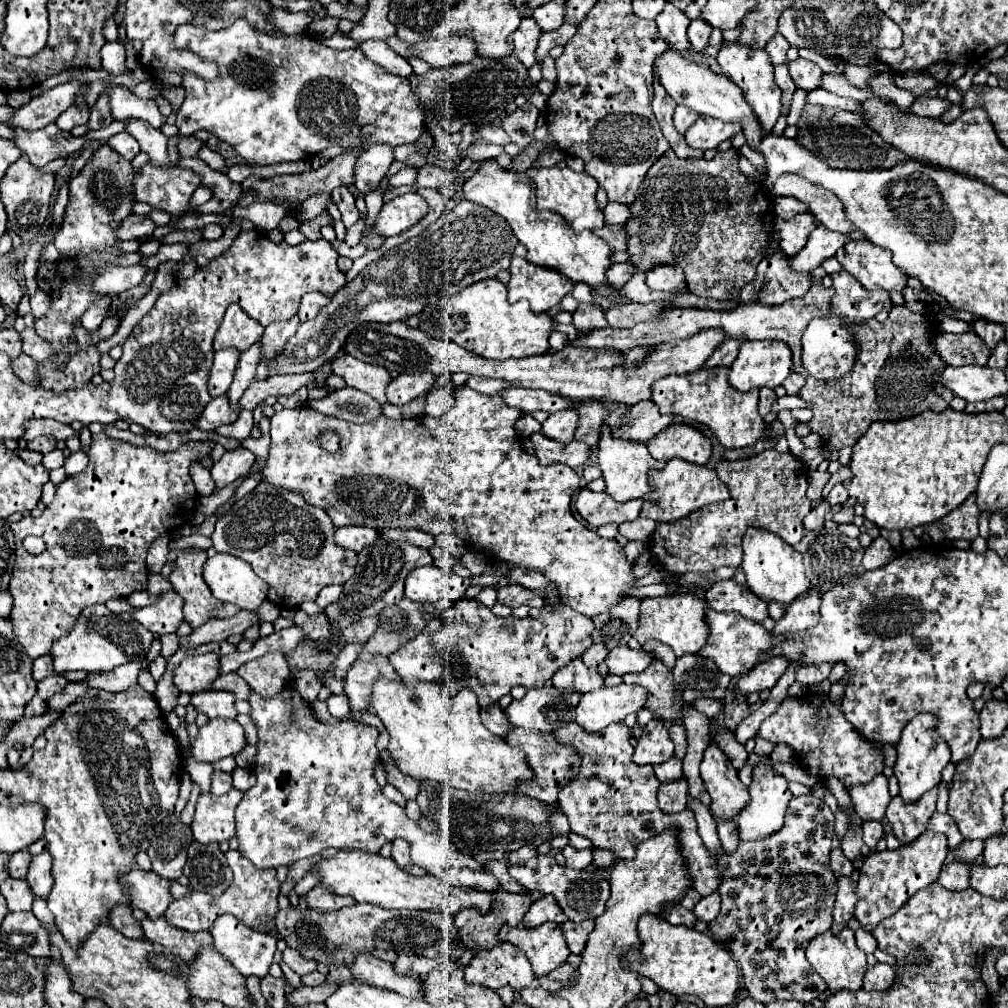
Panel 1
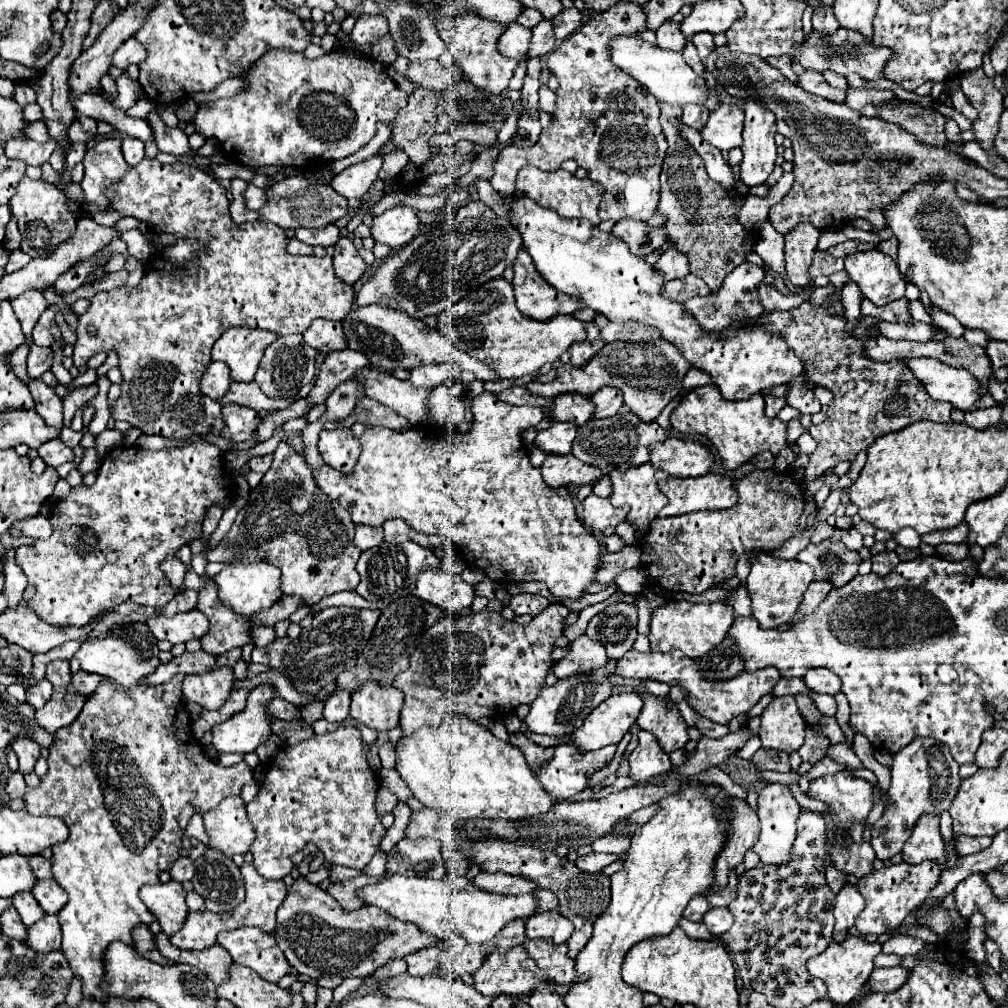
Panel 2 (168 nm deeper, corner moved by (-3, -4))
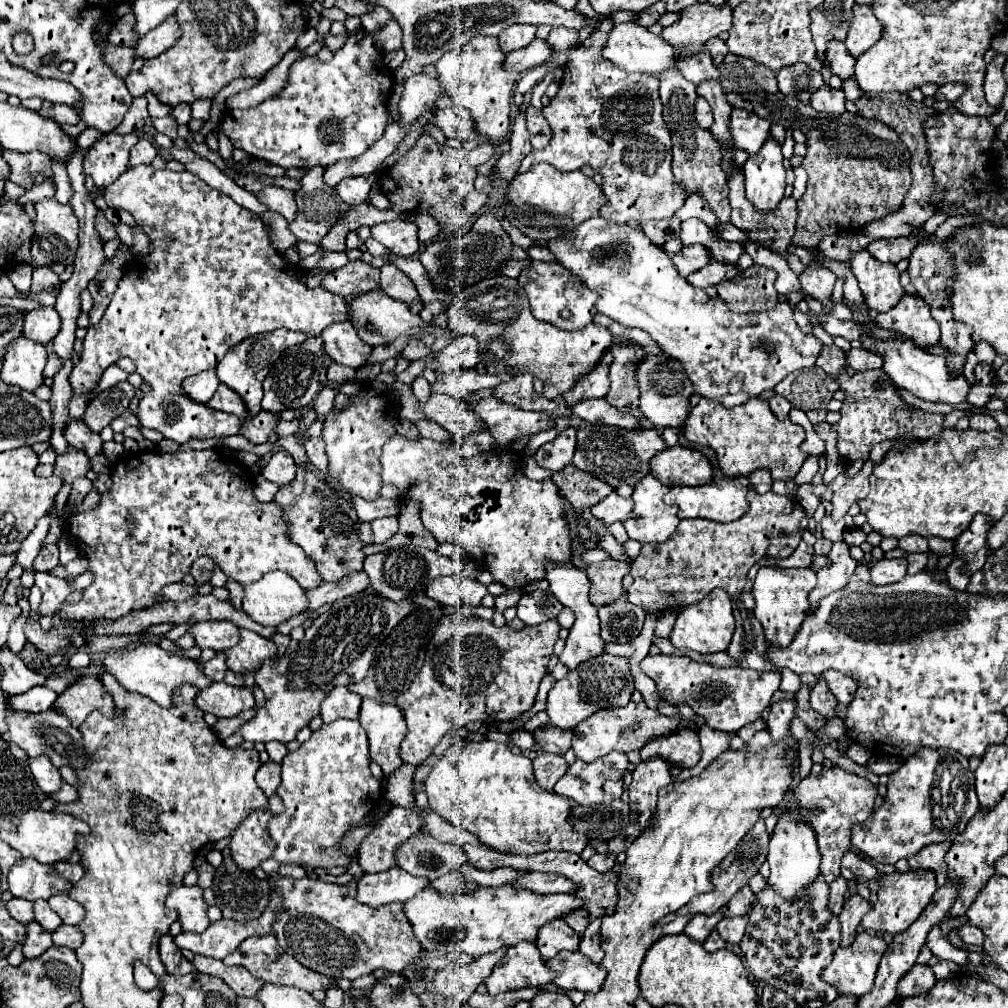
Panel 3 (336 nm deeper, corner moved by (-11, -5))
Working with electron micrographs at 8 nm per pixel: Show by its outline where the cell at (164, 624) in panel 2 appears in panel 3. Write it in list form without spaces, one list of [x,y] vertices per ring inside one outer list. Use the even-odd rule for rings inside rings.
[[[226,620],[192,622],[188,626],[188,634],[194,636],[198,648],[212,648],[216,652],[238,642],[238,628]]]

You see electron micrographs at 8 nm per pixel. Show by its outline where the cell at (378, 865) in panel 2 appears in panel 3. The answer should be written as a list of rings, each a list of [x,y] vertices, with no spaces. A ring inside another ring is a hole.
[[[394,806],[358,846],[356,860],[362,866],[362,870],[368,874],[376,874],[392,868],[392,854],[396,846],[400,846],[400,842],[406,842],[412,834],[416,834],[418,824],[418,814],[414,810]]]

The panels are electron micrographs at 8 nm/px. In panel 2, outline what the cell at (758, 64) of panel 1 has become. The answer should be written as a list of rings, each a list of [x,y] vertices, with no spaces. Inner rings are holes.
[[[748,101],[744,105],[744,159],[740,163],[740,181],[746,187],[764,185],[776,163],[776,119],[774,113],[760,103]]]

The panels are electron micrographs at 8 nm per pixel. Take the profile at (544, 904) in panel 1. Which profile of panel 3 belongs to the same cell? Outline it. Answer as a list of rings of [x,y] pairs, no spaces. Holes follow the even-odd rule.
[[[562,918],[544,924],[540,928],[538,940],[536,940],[536,946],[544,960],[554,958],[562,950],[574,952],[574,950],[578,950],[578,944],[580,944],[580,936]]]

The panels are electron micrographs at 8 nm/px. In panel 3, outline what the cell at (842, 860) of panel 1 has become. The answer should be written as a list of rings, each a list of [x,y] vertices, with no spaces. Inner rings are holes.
[[[838,878],[830,884],[830,902],[828,902],[828,908],[832,908],[834,914],[840,914],[840,908],[842,908],[842,902],[844,902],[844,892],[846,892],[846,878]]]

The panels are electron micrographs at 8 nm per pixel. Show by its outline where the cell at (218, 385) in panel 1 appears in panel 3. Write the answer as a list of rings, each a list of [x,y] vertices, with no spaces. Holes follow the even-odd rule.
[[[206,370],[206,372],[200,372],[200,374],[184,380],[184,392],[188,392],[188,396],[192,396],[192,400],[196,400],[196,402],[208,402],[220,384],[222,382],[216,376],[216,372]]]

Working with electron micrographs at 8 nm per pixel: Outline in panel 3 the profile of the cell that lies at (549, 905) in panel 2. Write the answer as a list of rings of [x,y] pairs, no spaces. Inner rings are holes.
[[[572,910],[570,914],[566,914],[566,922],[568,922],[578,934],[584,934],[584,930],[586,930],[586,926],[588,926],[586,916],[588,916],[586,910],[578,910],[578,912]]]

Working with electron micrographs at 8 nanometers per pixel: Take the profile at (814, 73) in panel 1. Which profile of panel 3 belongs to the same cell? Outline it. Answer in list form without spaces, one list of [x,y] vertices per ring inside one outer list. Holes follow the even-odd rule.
[[[824,84],[822,88],[818,88],[812,98],[810,98],[810,106],[818,112],[832,112],[832,114],[842,114],[846,108],[846,96],[842,90],[830,88],[828,84]]]

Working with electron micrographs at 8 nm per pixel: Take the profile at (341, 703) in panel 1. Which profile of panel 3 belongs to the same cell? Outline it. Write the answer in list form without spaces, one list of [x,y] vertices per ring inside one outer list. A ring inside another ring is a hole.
[[[346,686],[334,688],[330,696],[326,696],[320,716],[324,722],[334,722],[338,718],[358,718],[360,712],[360,696],[350,692]]]

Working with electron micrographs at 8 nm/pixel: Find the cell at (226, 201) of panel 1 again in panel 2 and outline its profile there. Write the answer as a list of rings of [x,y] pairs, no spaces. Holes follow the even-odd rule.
[[[248,183],[248,189],[244,191],[244,199],[246,199],[246,207],[248,209],[256,209],[258,211],[258,207],[264,207],[264,189],[258,189],[256,185],[252,185],[252,183]]]

